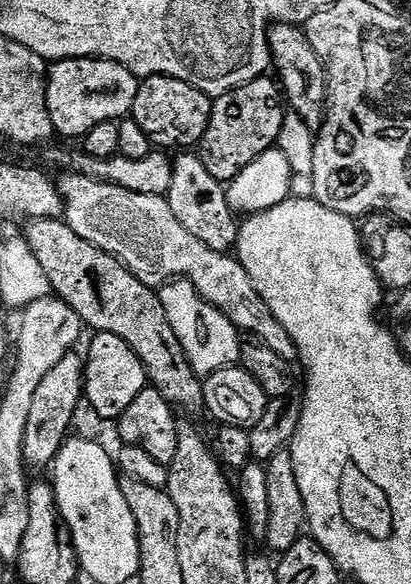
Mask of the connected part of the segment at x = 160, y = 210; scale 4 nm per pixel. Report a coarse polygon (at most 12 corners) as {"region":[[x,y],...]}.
{"region":[[58,175],[65,221],[162,288],[193,283],[236,330],[299,357],[238,257],[164,196]]}

